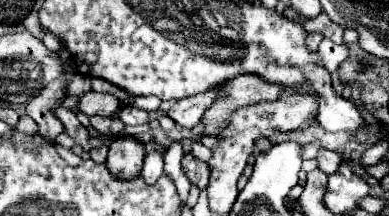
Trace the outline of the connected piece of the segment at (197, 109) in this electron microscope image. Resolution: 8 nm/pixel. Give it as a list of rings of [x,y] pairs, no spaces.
[[[212,88],[206,94],[200,94],[200,96],[194,96],[194,98],[186,98],[186,100],[178,100],[168,110],[168,116],[174,122],[178,122],[182,128],[194,128],[200,122],[206,106],[210,106],[214,102],[216,92],[218,92],[218,88]]]

